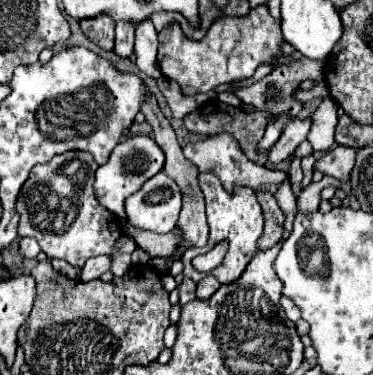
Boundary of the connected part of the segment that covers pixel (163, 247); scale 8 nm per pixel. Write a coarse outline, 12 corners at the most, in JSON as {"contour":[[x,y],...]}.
{"contour":[[126,222],[128,234],[150,258],[170,258],[180,232],[144,232]]}

